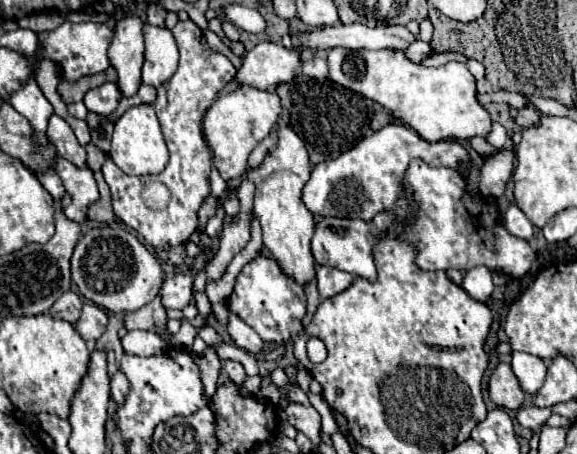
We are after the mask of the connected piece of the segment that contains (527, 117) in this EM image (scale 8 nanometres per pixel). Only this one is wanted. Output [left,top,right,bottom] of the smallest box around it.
[516,107,540,129]

